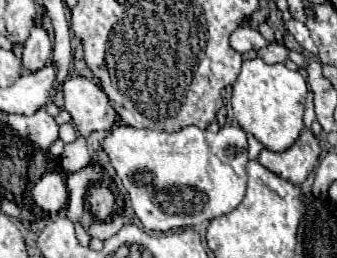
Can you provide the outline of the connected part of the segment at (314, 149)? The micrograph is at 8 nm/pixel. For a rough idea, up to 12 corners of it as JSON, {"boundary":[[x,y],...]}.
{"boundary":[[305,128],[283,152],[263,150],[259,162],[303,184],[317,166],[319,138]]}

